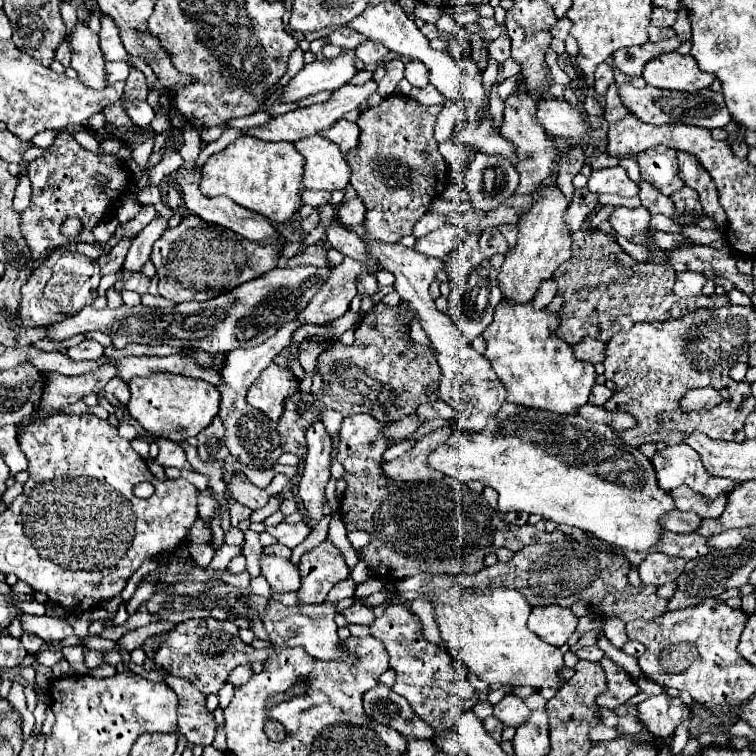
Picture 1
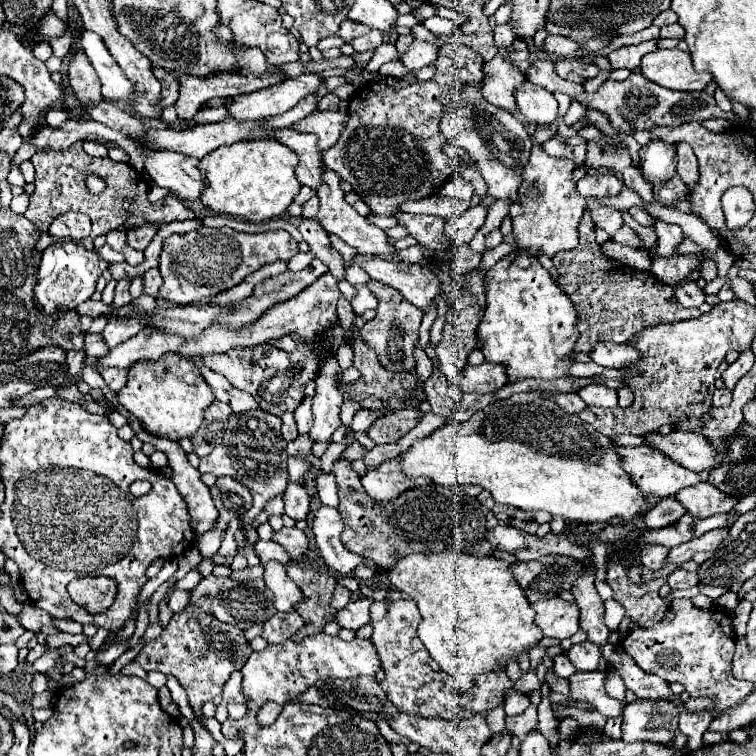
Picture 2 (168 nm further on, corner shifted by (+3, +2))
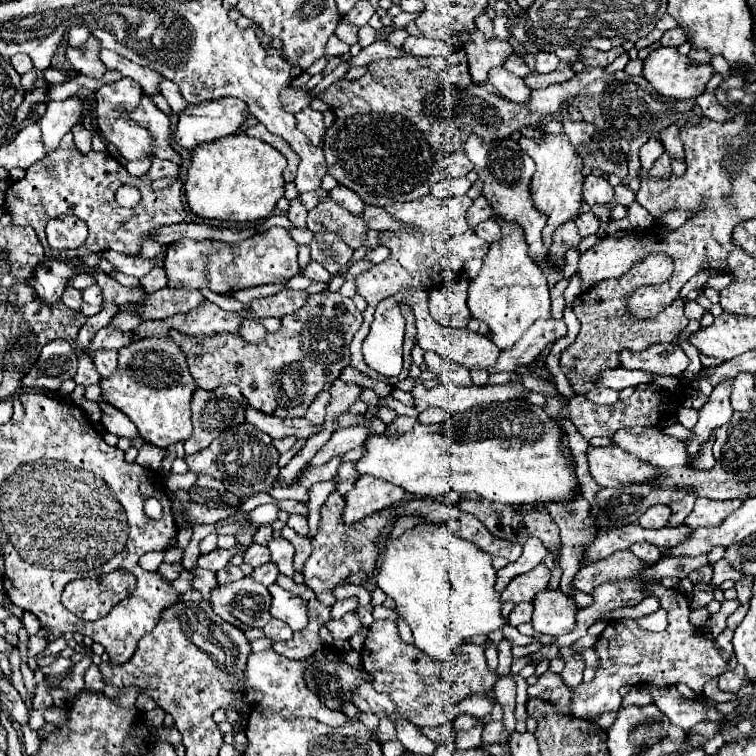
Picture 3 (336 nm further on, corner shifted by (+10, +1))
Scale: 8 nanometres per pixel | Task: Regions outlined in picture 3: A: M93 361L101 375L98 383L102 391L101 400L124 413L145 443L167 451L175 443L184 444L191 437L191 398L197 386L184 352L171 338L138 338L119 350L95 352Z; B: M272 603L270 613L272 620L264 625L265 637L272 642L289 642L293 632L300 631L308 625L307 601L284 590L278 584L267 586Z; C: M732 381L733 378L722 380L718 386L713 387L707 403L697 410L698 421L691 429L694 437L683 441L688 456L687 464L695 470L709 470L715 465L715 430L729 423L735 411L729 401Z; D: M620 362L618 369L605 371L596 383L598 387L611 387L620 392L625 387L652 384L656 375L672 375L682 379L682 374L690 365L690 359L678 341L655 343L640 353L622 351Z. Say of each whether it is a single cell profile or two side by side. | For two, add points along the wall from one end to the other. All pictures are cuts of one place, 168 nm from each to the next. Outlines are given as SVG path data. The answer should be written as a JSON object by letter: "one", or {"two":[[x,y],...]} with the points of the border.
{"A":{"two":[[118,350],[115,371],[108,376],[101,377]]},"B":{"two":[[272,618],[275,617],[283,620],[292,632]]},"C":{"two":[[714,432],[710,434],[700,447],[698,455],[692,463],[693,465]]},"D":{"two":[[621,366],[629,369],[645,370],[655,375]]}}

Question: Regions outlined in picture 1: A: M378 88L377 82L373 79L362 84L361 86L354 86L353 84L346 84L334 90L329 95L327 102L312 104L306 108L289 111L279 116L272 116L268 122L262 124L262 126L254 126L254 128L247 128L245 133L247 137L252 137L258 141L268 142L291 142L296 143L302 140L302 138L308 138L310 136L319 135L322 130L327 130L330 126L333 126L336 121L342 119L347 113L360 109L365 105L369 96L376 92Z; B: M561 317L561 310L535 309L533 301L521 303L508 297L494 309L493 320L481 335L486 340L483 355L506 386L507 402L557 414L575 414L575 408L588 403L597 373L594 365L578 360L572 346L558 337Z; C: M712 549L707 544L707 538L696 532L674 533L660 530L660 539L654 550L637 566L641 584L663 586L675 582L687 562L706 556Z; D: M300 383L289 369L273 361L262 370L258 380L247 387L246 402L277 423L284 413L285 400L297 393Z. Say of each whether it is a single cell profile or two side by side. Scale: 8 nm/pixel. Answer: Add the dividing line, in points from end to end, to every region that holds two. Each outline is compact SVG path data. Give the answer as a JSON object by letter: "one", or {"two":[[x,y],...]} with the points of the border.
{"A":"one","B":"one","C":{"two":[[654,550],[662,551],[675,557],[683,557],[687,561]]},"D":"one"}

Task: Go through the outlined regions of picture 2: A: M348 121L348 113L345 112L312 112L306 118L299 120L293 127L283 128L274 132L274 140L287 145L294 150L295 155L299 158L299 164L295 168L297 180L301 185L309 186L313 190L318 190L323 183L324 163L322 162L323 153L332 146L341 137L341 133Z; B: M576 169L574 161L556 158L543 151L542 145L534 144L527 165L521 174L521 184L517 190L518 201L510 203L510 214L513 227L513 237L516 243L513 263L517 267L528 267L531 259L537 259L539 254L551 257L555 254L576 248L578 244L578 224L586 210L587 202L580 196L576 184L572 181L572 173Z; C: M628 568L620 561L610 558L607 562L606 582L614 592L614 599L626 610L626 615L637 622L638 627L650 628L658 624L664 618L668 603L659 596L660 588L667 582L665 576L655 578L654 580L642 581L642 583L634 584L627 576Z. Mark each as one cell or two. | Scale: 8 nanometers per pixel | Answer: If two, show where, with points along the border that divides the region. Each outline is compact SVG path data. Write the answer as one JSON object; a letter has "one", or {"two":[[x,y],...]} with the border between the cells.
{"A":{"two":[[294,126],[296,130],[313,134],[317,140],[317,148],[322,151]]},"B":"one","C":"one"}

